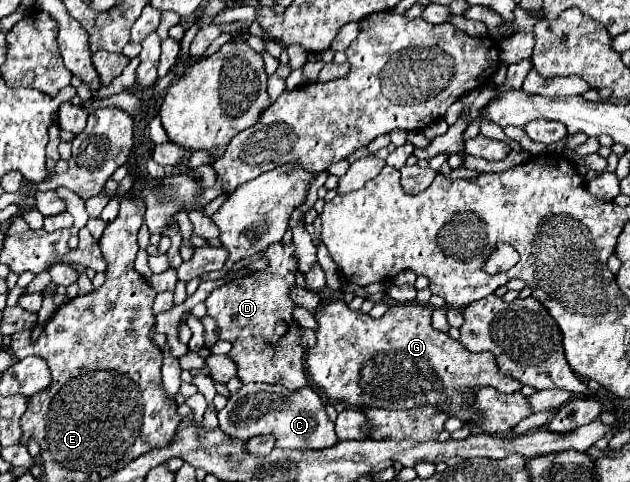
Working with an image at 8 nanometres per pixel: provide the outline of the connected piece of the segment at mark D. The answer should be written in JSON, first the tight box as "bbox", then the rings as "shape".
{"bbox":[205,244,307,390],"shape":[[[271,244],[263,252],[263,258],[267,258],[267,262],[269,262],[265,270],[261,270],[255,276],[247,276],[247,278],[223,284],[207,296],[207,300],[205,300],[207,316],[211,316],[215,320],[219,340],[231,342],[233,348],[229,350],[227,356],[237,364],[237,378],[243,384],[265,382],[265,384],[285,386],[287,390],[299,390],[299,388],[307,386],[307,376],[303,370],[303,354],[305,354],[307,344],[295,332],[295,330],[299,330],[299,326],[293,320],[295,304],[289,298],[289,290],[295,288],[295,274],[299,272],[299,268],[295,266],[295,246],[293,244],[287,244],[287,246]]]}

